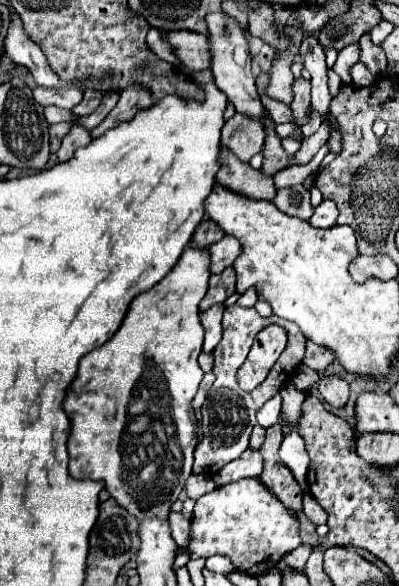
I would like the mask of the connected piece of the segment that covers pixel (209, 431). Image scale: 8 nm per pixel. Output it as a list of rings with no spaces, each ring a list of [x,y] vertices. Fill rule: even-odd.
[[[240,305],[226,307],[224,319],[222,319],[222,329],[224,329],[222,339],[212,351],[214,353],[214,369],[212,371],[216,375],[216,381],[214,381],[212,389],[208,391],[208,397],[202,407],[202,419],[200,419],[202,441],[194,449],[194,469],[192,469],[192,473],[196,473],[196,475],[202,473],[208,477],[214,477],[226,463],[234,461],[236,457],[242,455],[242,451],[248,449],[250,433],[252,433],[252,427],[256,425],[256,411],[268,399],[272,399],[286,381],[292,379],[296,369],[302,365],[302,355],[304,355],[304,345],[306,345],[306,337],[302,335],[302,331],[296,323],[290,323],[276,315],[264,319],[254,309],[244,309]],[[268,325],[284,327],[288,331],[288,345],[282,351],[282,355],[278,357],[278,361],[274,363],[274,367],[270,369],[268,377],[252,393],[240,391],[238,381],[236,381],[236,371],[242,367],[244,357],[248,355],[250,343],[254,341],[254,337]]]

